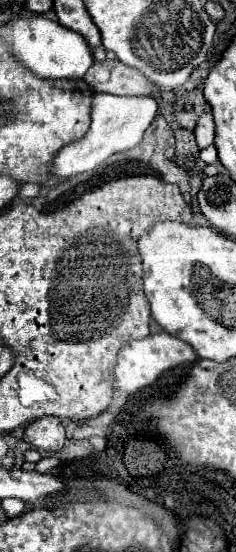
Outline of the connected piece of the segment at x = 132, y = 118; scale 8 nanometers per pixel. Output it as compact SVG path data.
M94 93L92 125L88 133L84 135L84 139L76 143L68 143L56 153L56 157L52 159L48 167L48 175L56 179L70 179L70 177L76 177L78 173L92 171L114 153L136 147L142 141L150 123L154 121L156 113L158 113L158 103L154 97L118 97L118 95Z

